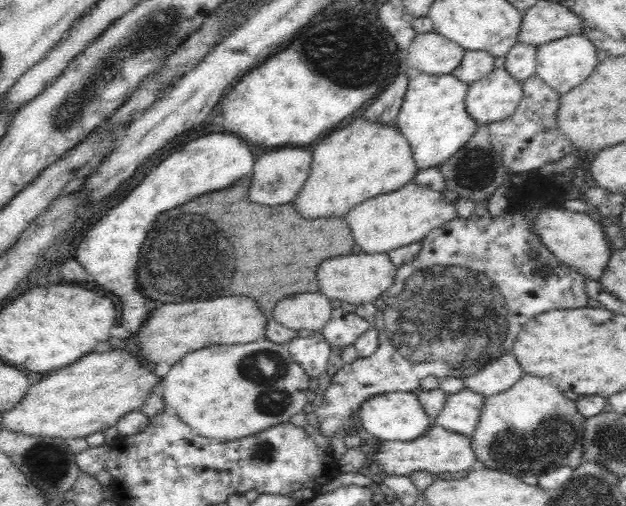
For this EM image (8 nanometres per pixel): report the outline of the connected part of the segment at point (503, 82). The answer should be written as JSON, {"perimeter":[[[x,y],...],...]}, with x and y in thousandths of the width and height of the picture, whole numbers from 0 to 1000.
{"perimeter":[[[807,134],[789,136],[749,166],[744,221],[764,247],[802,239],[823,223],[834,200],[834,162],[824,162]]]}

